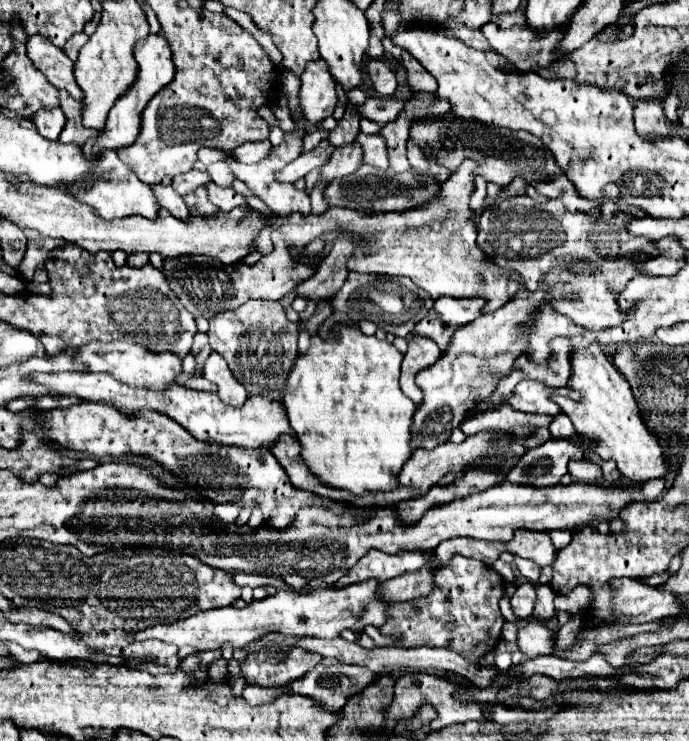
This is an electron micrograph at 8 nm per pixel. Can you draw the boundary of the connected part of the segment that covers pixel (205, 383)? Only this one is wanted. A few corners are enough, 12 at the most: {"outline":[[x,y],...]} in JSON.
{"outline":[[203,376],[190,377],[186,388],[210,391],[212,384]]}

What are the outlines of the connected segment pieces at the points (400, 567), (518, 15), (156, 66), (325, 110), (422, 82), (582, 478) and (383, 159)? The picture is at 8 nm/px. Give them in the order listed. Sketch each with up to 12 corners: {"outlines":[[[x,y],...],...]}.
{"outlines":[[[371,550],[335,588],[379,582],[425,566],[425,554]],[[523,8],[483,26],[491,48],[521,72],[555,62],[567,22],[535,38]],[[169,42],[135,46],[137,80],[119,96],[97,140],[129,146],[147,102],[175,76]],[[309,62],[301,74],[299,106],[311,124],[337,104],[327,62]],[[403,52],[407,84],[413,92],[435,92],[435,78]],[[591,460],[569,462],[577,482],[605,482],[603,472]],[[359,134],[363,162],[383,168],[389,166],[387,146],[379,134]]]}

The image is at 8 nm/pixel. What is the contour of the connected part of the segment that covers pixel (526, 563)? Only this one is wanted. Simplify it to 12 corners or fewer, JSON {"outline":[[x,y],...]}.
{"outline":[[516,556],[520,573],[538,582],[541,568],[535,562]]}

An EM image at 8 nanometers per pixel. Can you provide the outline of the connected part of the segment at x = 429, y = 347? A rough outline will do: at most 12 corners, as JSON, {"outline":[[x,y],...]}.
{"outline":[[409,338],[401,390],[415,404],[423,394],[415,376],[441,358],[431,338]]}

